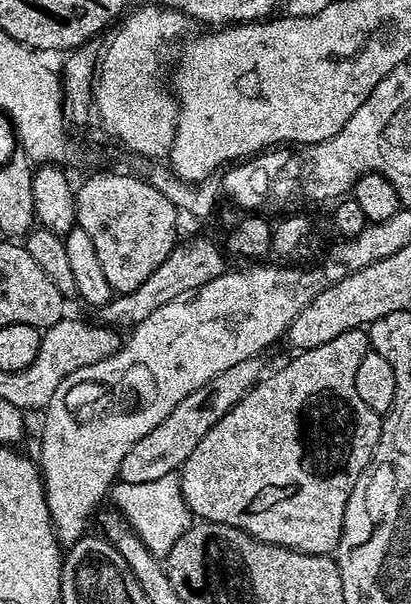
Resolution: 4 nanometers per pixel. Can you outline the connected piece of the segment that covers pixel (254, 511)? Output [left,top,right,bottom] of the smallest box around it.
[179,328,382,556]

